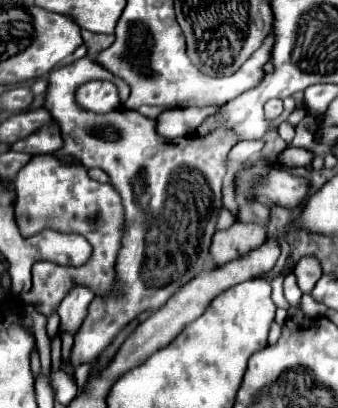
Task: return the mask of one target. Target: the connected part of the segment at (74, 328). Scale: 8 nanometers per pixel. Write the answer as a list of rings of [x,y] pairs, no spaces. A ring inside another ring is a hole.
[[[71,289],[69,295],[59,305],[59,335],[69,333],[75,335],[87,317],[89,303],[93,301],[93,293],[89,289]]]

